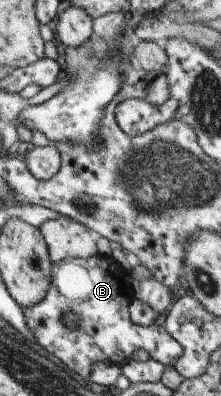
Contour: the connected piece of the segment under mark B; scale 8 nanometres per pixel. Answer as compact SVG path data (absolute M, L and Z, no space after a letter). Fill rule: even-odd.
M111 255L52 262L51 273L47 295L39 303L23 308L25 321L34 339L82 378L89 377L91 367L99 362L125 365L137 349L145 349L151 359L172 366L183 355L183 347L165 331L163 323L143 327L131 321L128 310L133 298L131 277ZM67 312L75 312L80 317L77 329L70 330L63 323L63 314Z

